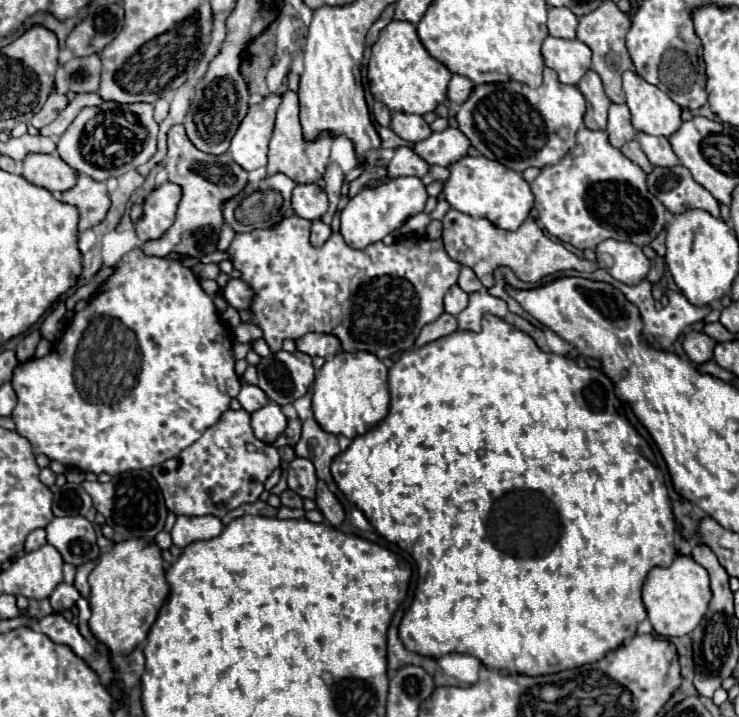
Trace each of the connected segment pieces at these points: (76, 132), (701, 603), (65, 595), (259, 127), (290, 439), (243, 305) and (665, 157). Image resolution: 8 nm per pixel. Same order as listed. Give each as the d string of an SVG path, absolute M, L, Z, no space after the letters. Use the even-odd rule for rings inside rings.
M105 104L103 108L83 108L79 116L71 122L71 126L65 130L65 134L57 142L59 156L77 172L83 172L91 176L93 180L105 182L107 178L117 178L139 164L145 164L155 154L157 144L157 122L153 118L153 106L151 104Z
M677 556L669 568L653 568L643 586L643 604L647 608L647 618L653 624L655 634L663 638L691 634L703 620L711 596L713 594L709 588L707 570L703 570L693 558L687 556Z
M63 582L53 590L53 594L49 596L49 602L55 612L63 612L63 610L69 610L79 598L81 598L81 594L77 592L77 588Z
M269 94L263 98L261 104L249 106L247 116L239 124L231 140L229 152L233 160L247 172L267 164L267 144L273 134L275 112L279 104L281 104L281 96Z
M299 418L289 420L289 426L287 426L287 430L283 432L283 436L285 436L285 442L287 442L289 446L295 446L295 444L299 442L299 436L301 436L301 420L299 420Z
M231 278L225 286L225 300L237 310L249 310L253 296L255 292L251 290L251 286L239 278Z
M637 132L637 140L643 146L643 152L647 154L647 158L649 158L649 162L653 166L661 166L661 168L679 166L679 158L675 156L675 152L673 152L673 148L671 148L667 138Z

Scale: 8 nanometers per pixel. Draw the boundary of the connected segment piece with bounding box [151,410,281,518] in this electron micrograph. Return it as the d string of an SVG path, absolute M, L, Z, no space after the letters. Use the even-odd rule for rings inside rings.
M227 410L221 422L207 428L203 436L181 450L175 458L161 462L151 468L151 476L157 480L165 506L175 516L217 516L223 518L227 512L241 504L257 502L265 490L265 480L279 468L279 452L275 446L261 446L251 428L249 412ZM245 442L253 442L257 452L247 452Z

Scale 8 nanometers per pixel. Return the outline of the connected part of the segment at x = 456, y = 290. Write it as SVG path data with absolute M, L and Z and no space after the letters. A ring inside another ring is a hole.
M453 286L445 296L445 312L457 316L459 312L463 312L467 308L467 302L469 302L467 298L469 296L459 286Z

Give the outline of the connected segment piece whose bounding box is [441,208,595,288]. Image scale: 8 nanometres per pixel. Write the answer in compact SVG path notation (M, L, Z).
M451 208L441 222L443 222L441 238L445 244L445 252L461 266L469 266L477 274L477 278L483 282L485 288L493 286L493 270L497 266L513 268L513 272L523 282L539 282L543 276L549 276L561 270L571 270L571 268L583 270L583 272L595 270L593 262L577 258L561 242L553 242L551 238L547 238L533 218L527 218L519 230L511 232L511 230L497 228L487 218L473 218L469 214L463 214Z

